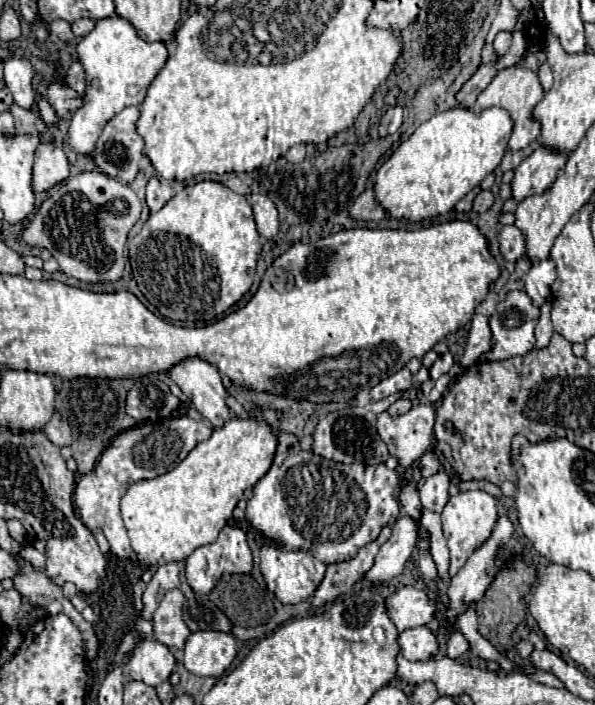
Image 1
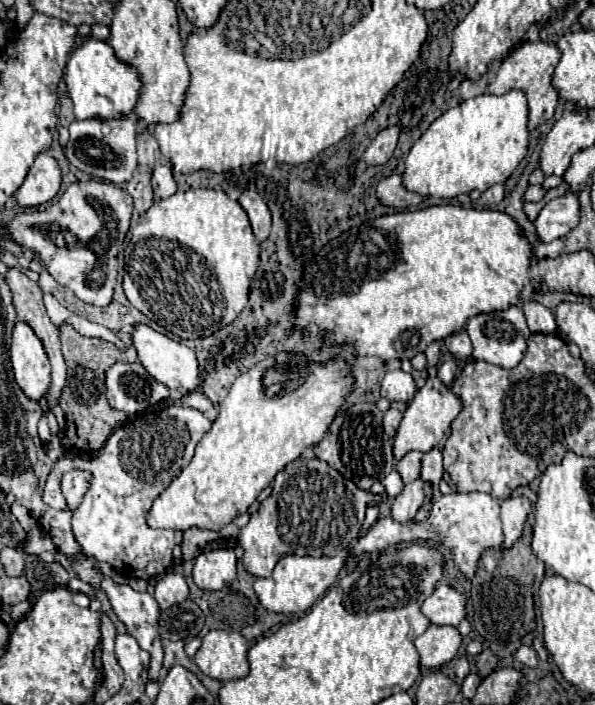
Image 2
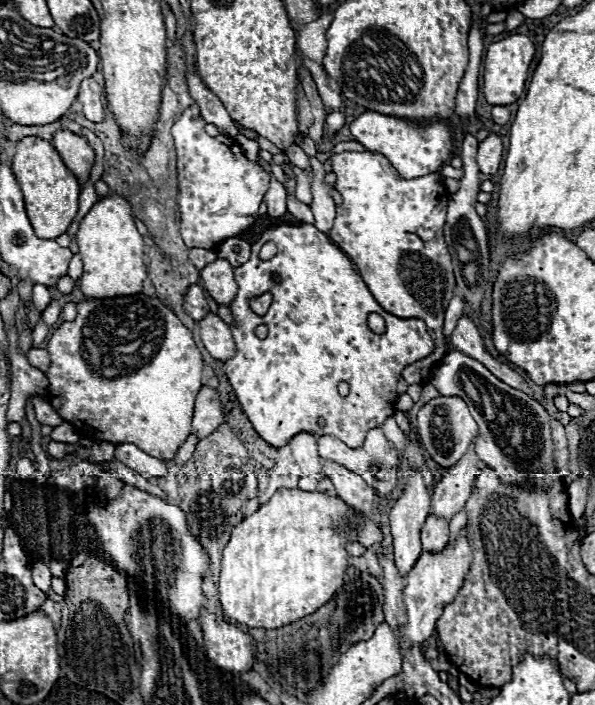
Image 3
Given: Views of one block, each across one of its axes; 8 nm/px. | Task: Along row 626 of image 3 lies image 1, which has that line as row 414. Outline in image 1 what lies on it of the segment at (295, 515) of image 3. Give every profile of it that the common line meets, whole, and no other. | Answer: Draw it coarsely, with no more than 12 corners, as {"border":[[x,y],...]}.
{"border":[[278,412],[228,420],[128,486],[144,566],[184,562],[270,468]]}

